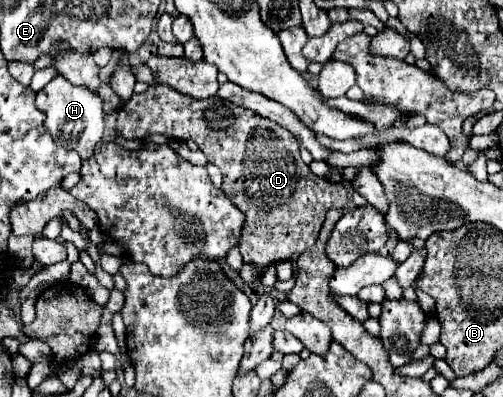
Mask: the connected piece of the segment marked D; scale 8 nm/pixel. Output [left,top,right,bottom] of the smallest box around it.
[116,84,348,266]

